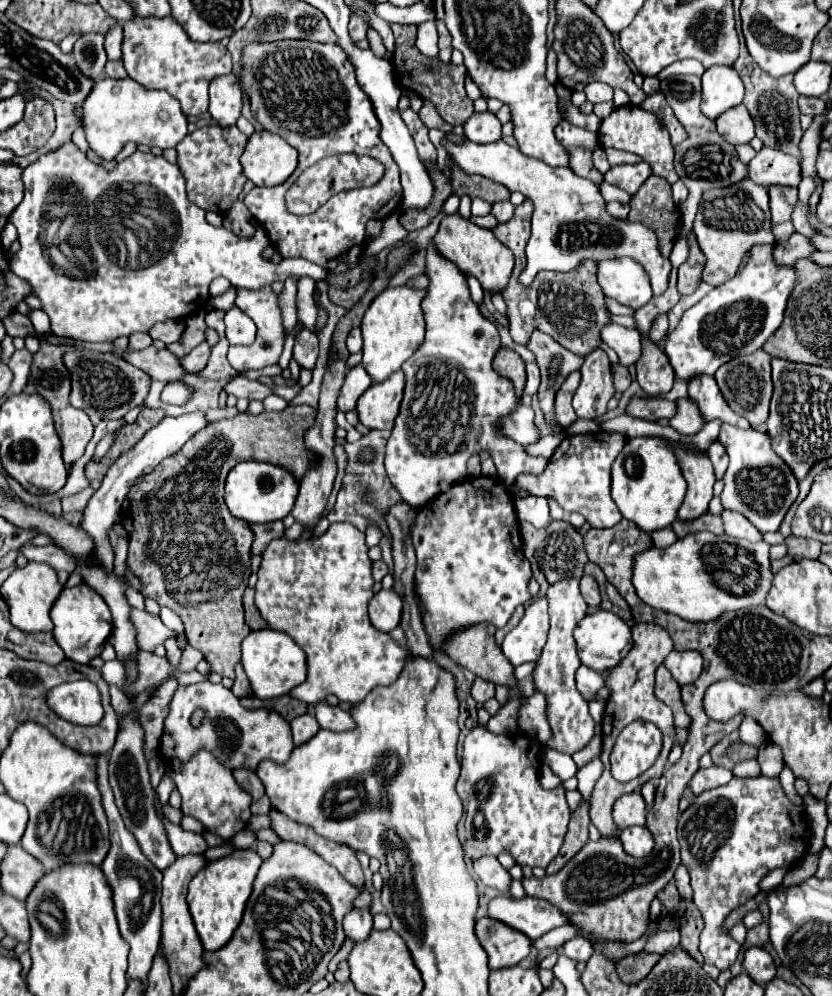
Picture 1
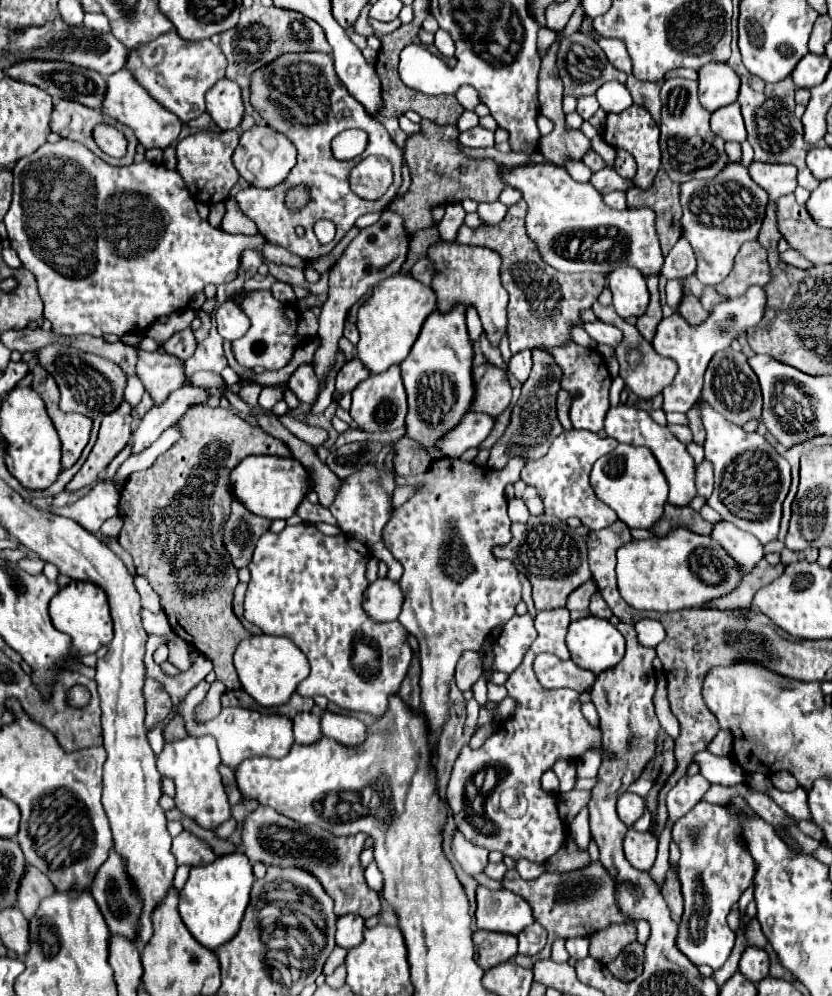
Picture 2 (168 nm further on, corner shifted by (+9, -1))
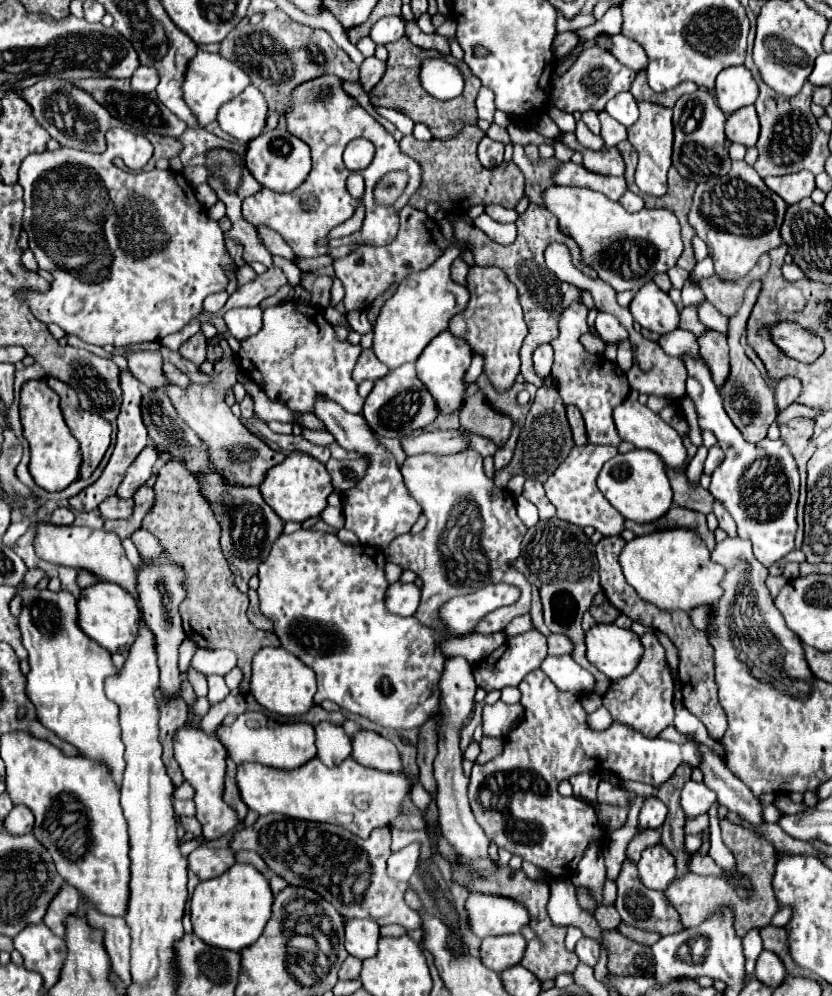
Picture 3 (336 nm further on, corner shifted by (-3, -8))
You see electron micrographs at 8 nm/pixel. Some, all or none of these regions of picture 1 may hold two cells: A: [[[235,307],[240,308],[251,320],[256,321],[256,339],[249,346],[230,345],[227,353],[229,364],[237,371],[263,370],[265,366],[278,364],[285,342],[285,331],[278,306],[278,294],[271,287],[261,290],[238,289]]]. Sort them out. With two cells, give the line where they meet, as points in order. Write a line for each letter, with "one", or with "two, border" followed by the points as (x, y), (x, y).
A: one

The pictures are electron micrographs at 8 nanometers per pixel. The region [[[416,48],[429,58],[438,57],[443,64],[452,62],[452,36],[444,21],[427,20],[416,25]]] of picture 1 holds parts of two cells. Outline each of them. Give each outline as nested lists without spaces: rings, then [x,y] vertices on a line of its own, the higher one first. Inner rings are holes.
[[[437,19],[436,29],[438,33],[438,59],[443,64],[452,62],[452,36],[444,23]]]
[[[427,20],[416,25],[416,48],[429,58],[438,57],[438,33],[436,21]]]

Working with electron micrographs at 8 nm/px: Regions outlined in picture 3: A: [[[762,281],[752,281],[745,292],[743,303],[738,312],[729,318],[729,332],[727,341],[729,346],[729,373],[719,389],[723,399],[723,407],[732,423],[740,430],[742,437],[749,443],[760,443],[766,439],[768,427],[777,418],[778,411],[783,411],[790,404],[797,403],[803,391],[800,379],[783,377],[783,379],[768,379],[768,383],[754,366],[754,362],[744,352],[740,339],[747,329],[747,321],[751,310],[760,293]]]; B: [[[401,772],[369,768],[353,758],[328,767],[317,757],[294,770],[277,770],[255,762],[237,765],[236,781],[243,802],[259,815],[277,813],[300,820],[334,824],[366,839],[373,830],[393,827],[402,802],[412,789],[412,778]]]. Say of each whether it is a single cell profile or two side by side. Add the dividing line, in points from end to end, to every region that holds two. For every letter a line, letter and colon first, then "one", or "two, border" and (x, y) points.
A: two, border (766, 383), (771, 387), (778, 410)
B: one

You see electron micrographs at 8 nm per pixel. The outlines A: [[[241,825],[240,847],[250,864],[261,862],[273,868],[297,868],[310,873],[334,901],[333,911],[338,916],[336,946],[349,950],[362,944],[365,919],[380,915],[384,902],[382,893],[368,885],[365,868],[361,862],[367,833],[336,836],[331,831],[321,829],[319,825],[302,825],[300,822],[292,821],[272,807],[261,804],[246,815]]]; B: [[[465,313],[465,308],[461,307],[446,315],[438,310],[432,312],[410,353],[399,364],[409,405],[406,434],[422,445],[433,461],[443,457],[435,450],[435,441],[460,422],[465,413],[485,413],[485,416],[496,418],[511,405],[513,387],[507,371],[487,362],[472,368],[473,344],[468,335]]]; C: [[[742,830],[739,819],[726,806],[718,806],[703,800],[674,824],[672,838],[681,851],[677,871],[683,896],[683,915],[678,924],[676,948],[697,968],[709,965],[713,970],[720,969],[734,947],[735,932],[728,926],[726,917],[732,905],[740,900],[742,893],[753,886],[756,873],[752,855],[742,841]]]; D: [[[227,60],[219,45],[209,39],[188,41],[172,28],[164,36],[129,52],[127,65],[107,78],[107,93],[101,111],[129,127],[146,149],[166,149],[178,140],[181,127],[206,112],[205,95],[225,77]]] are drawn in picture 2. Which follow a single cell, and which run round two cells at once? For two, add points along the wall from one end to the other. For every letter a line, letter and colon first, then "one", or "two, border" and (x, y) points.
A: two, border (338, 916), (353, 912), (358, 913), (364, 919)
B: two, border (473, 369), (470, 373), (473, 390), (472, 399), (468, 404), (470, 410)
C: one
D: two, border (124, 68), (127, 68), (165, 108), (175, 114), (182, 124)

